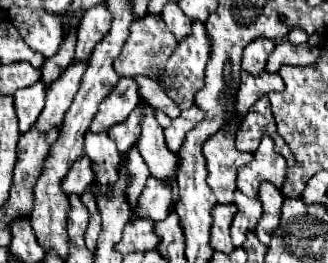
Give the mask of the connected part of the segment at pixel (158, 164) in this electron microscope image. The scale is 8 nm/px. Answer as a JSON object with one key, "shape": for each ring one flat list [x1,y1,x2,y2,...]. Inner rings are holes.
{"shape":[[143,98,139,100,139,106,143,108,143,124,141,124,141,138,139,138,139,152,151,172,153,178,159,182,171,186,171,198,175,206,175,200,179,200,179,192,175,192,175,170,179,164,179,156,173,154,163,144,163,128,155,120,155,108,151,108]]}

